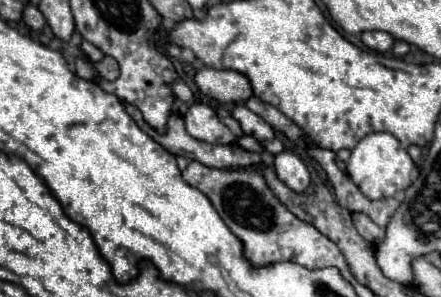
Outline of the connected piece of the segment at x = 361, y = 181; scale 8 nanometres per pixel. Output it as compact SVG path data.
M389 132L367 134L351 150L351 156L347 160L347 172L349 172L351 180L371 200L389 198L389 196L395 196L399 190L409 188L411 170L413 170L413 160L409 158L407 150L399 144L399 140L395 136L391 136Z

